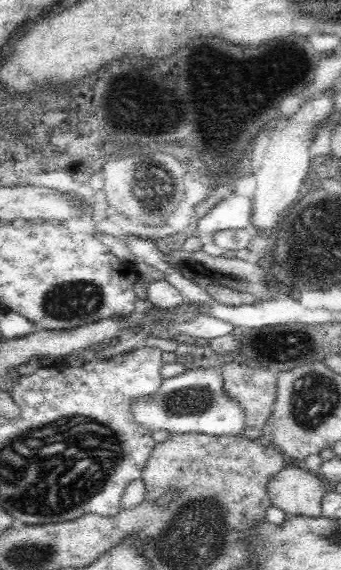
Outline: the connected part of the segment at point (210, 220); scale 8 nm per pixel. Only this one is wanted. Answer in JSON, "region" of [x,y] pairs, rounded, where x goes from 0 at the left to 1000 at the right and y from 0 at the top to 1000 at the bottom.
{"region":[[[674,344],[648,351],[578,391],[569,412],[589,425],[610,423],[628,407],[645,404],[727,402],[739,386],[739,354],[716,344]]]}

